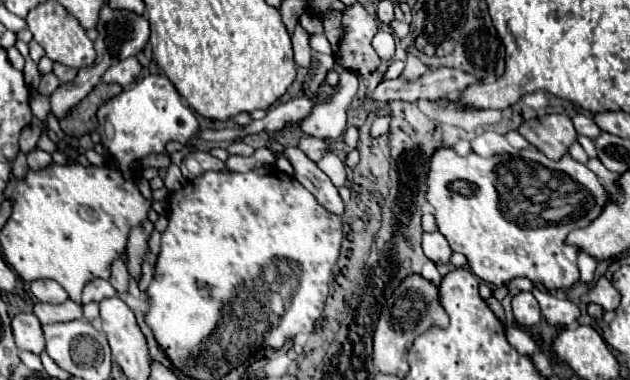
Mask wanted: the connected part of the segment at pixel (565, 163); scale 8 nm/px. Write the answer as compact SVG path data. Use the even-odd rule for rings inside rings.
M441 146L429 158L425 184L425 198L435 208L437 230L447 238L453 252L461 252L467 258L469 270L483 282L493 284L495 288L507 284L517 276L539 282L549 292L571 288L579 280L579 250L575 246L567 246L565 236L575 228L587 226L609 202L607 190L599 184L597 176L585 164L579 164L569 154L553 162L533 148L521 150L513 156L501 154L483 158L475 152L459 156L453 148Z

